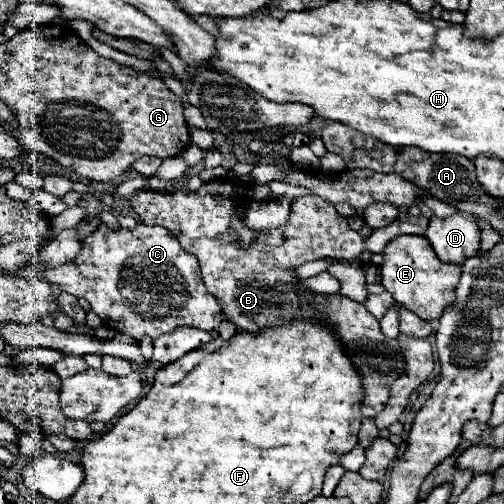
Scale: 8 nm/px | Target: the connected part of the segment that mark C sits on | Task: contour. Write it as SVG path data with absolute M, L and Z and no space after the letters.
M104 224L82 242L78 256L58 268L48 268L44 276L62 288L62 292L86 298L102 322L114 328L118 334L130 336L134 342L142 342L144 336L156 340L162 334L172 334L180 326L192 326L212 332L222 322L222 310L218 300L202 284L198 262L192 254L184 252L180 242L166 232L166 228L138 224L134 230L110 230Z

